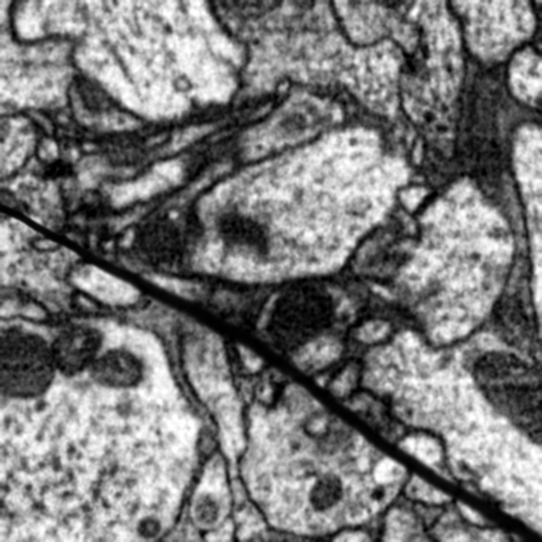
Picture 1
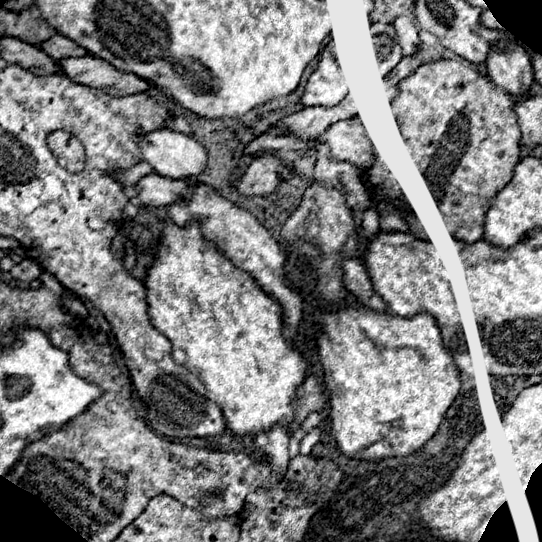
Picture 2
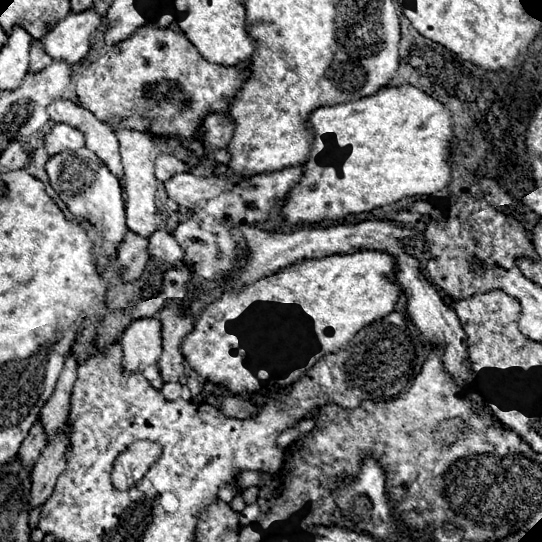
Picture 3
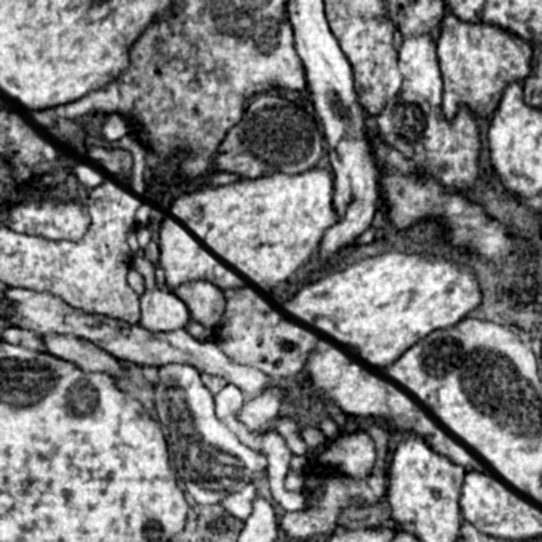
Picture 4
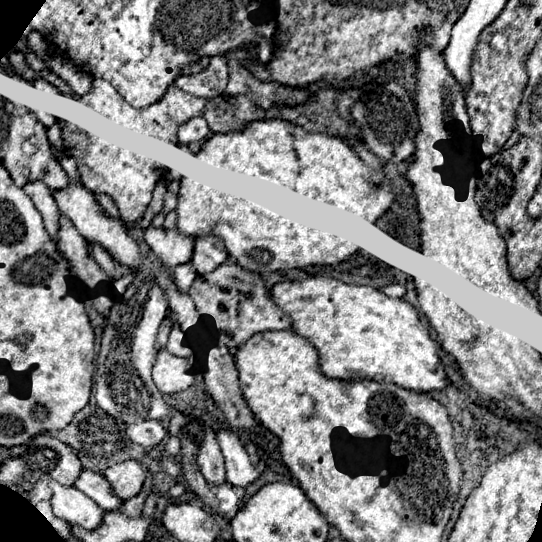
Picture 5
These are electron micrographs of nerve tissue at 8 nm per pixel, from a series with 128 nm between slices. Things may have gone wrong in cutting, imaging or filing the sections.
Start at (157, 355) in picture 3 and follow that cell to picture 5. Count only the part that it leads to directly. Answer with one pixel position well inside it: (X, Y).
(173, 248)

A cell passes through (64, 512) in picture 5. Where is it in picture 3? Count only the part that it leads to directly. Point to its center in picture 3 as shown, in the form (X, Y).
(7, 69)

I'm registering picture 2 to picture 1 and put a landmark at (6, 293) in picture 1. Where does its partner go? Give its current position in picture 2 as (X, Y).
(70, 81)

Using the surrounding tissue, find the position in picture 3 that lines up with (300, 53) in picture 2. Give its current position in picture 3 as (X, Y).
(61, 216)

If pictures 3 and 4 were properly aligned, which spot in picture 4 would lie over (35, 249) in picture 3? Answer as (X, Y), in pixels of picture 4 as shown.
(130, 463)

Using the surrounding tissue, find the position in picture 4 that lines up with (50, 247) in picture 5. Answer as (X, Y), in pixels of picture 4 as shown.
(72, 380)

